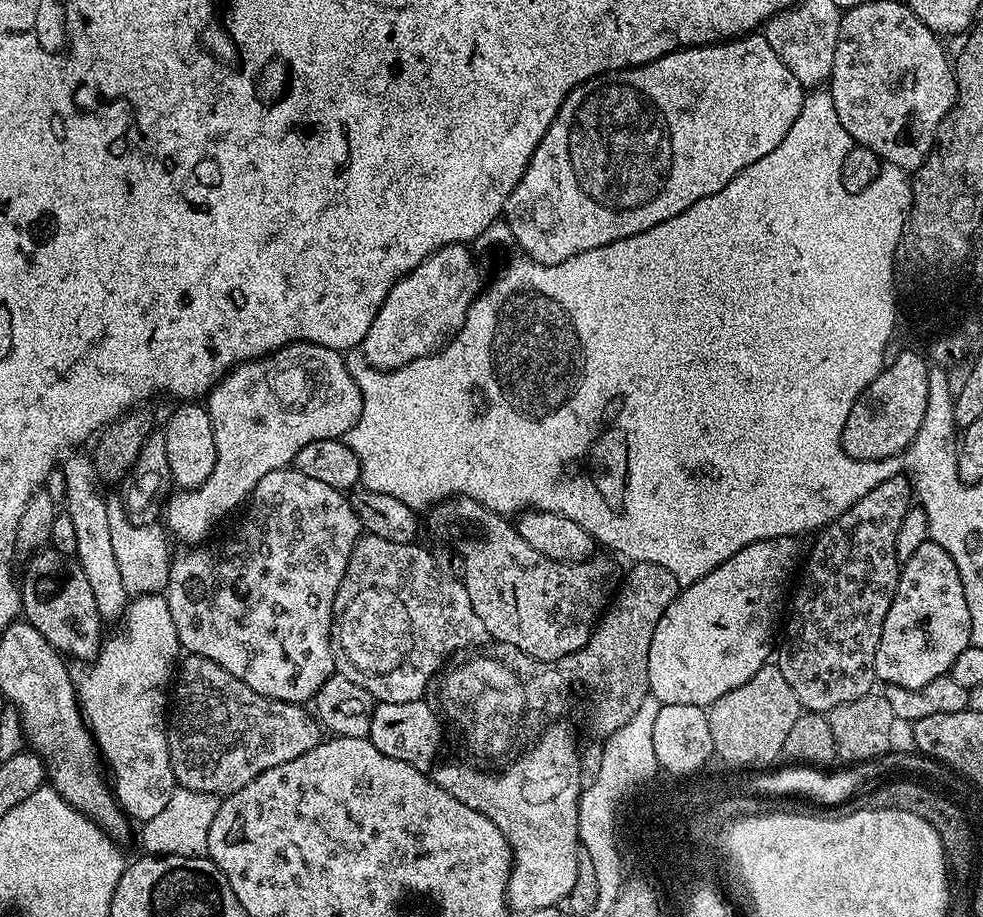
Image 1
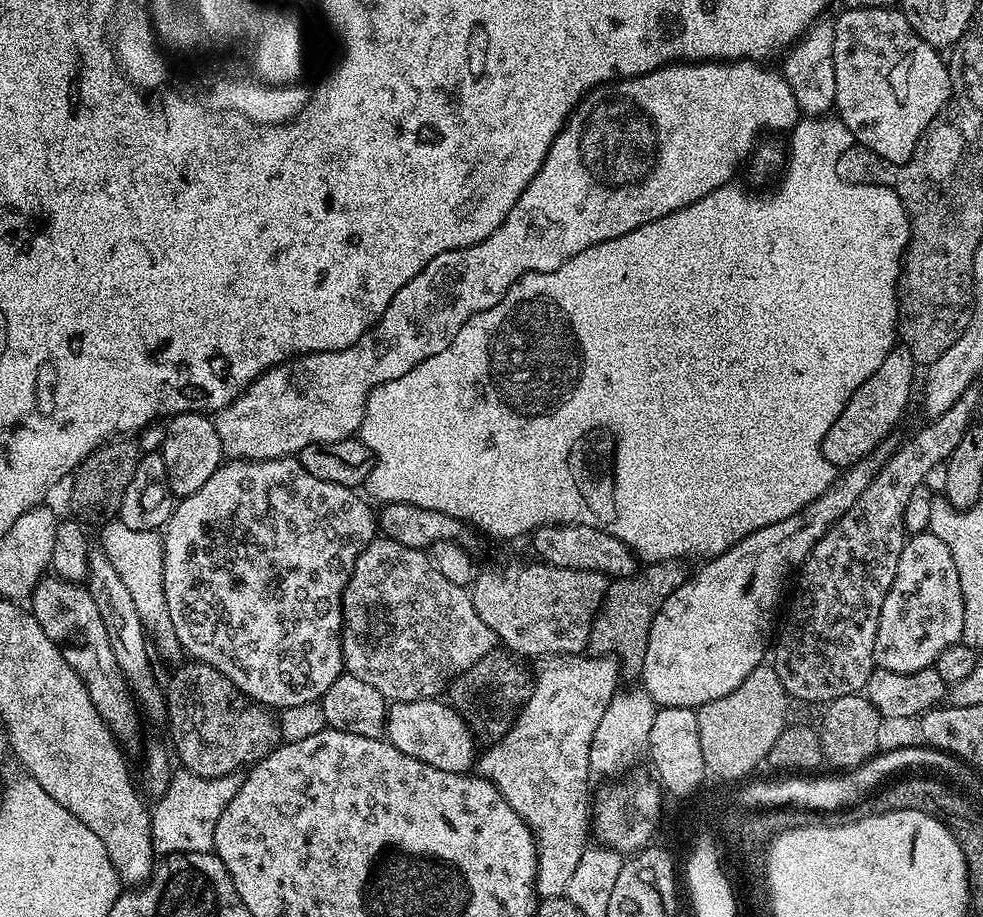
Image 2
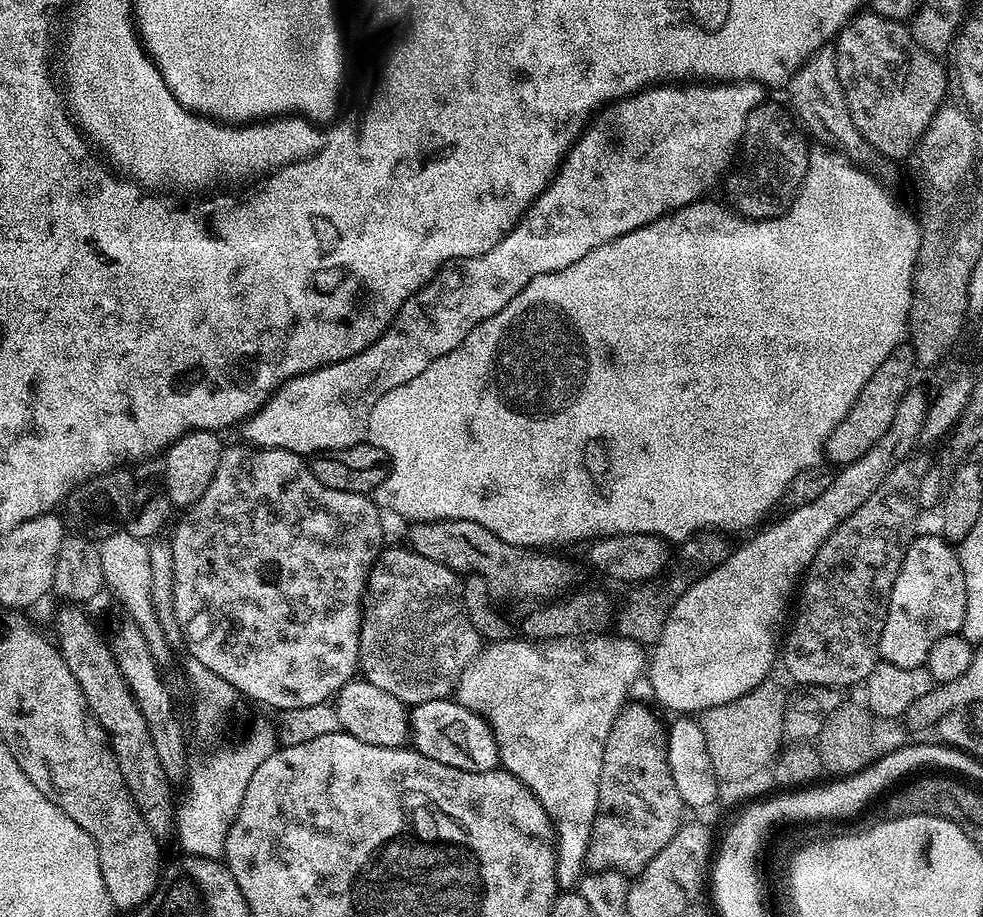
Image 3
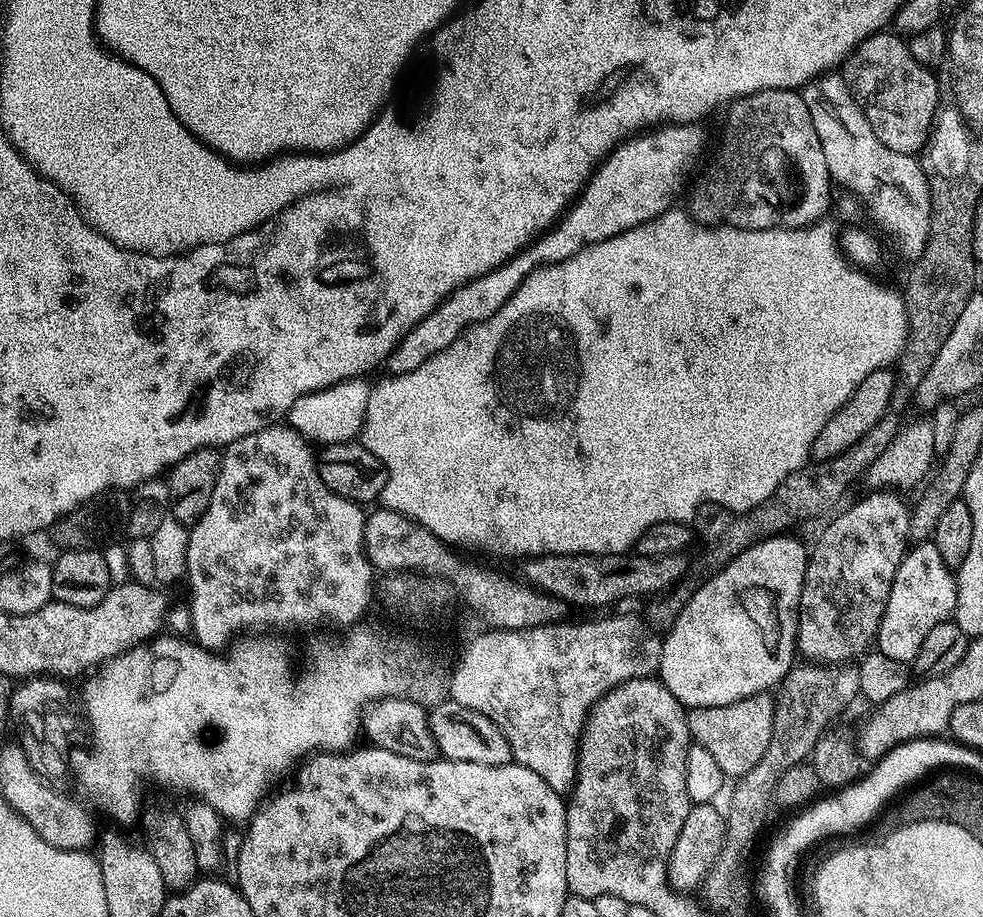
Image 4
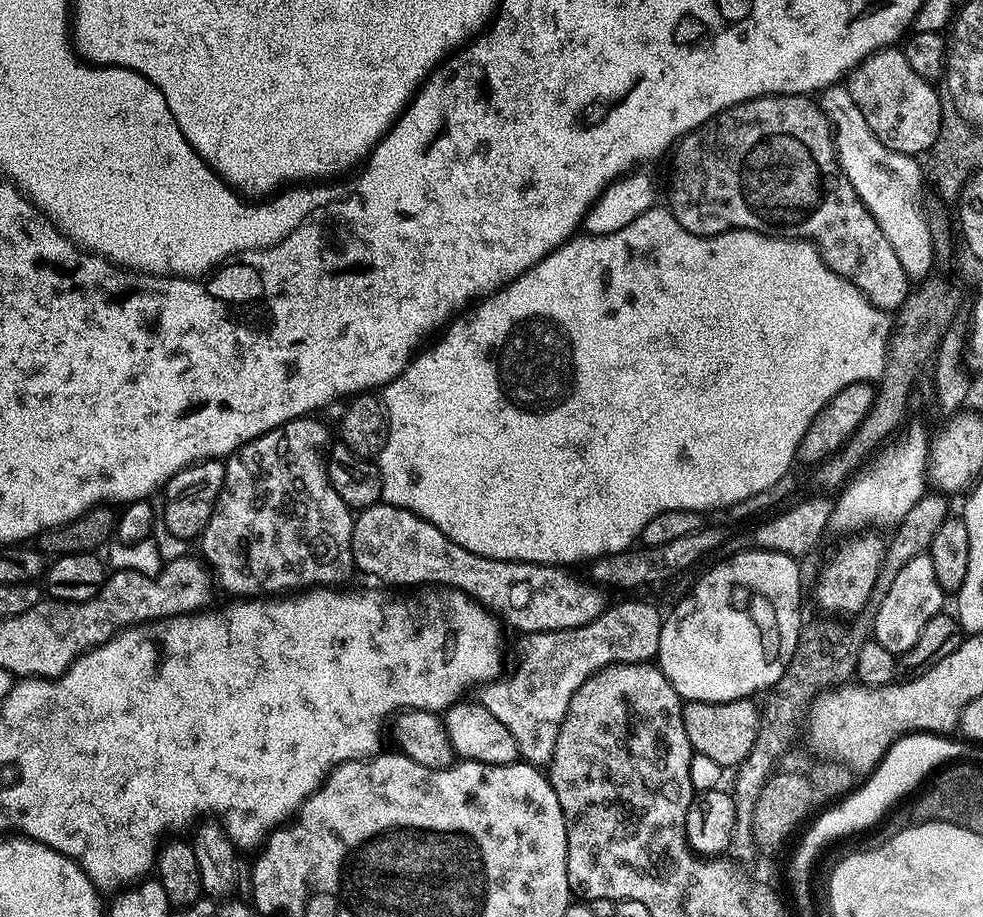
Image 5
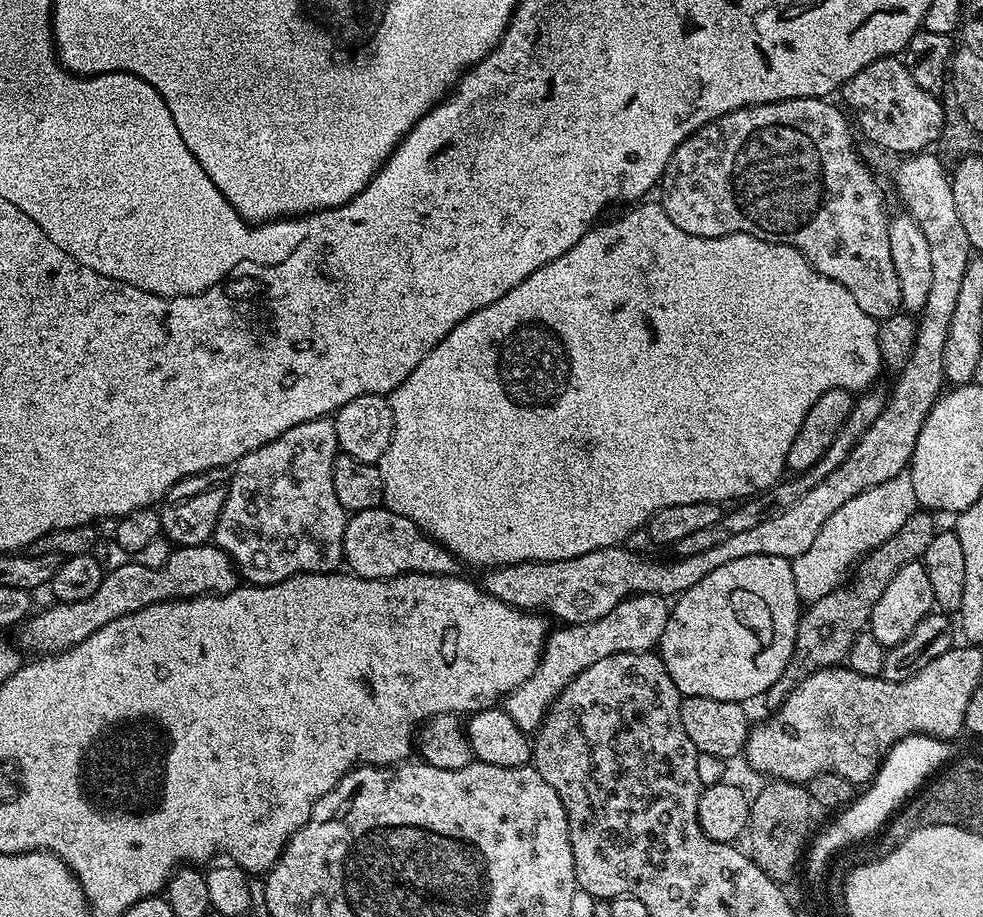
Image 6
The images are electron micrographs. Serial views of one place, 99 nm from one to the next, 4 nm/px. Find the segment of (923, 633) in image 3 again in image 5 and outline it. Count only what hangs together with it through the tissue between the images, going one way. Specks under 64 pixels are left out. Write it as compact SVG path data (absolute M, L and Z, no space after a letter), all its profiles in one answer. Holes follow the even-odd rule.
M925 554L918 558L910 558L902 570L898 570L898 575L894 577L894 582L890 582L890 590L886 590L886 598L877 606L877 614L871 617L870 632L875 643L886 646L894 654L903 654L918 642L918 634L930 622L930 618L941 615L940 608L946 600L946 593L942 586L938 586L938 577L934 574L934 562Z

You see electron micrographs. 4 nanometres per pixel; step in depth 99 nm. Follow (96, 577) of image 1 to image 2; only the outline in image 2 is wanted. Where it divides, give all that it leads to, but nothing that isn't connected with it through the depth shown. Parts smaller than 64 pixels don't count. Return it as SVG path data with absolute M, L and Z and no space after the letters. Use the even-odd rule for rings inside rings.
M103 550L93 551L88 557L86 587L94 602L98 602L98 614L102 614L106 634L110 634L110 647L114 650L114 658L118 666L124 672L128 687L132 689L135 699L142 705L145 713L148 711L154 719L163 721L166 716L166 696L161 685L160 688L156 685L156 676L152 673L150 637L144 631L142 618L138 618L138 610L126 590L125 583L122 582L121 575L118 574L118 570L114 570L110 558Z

